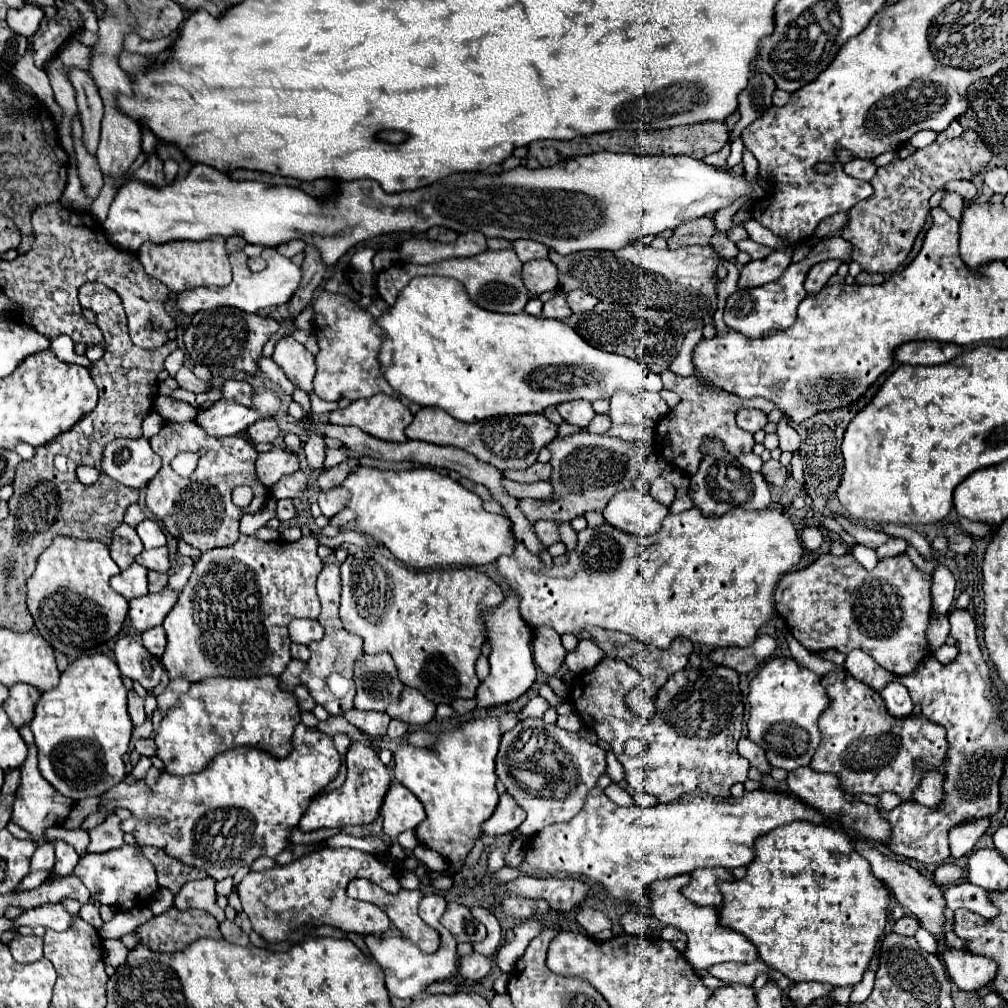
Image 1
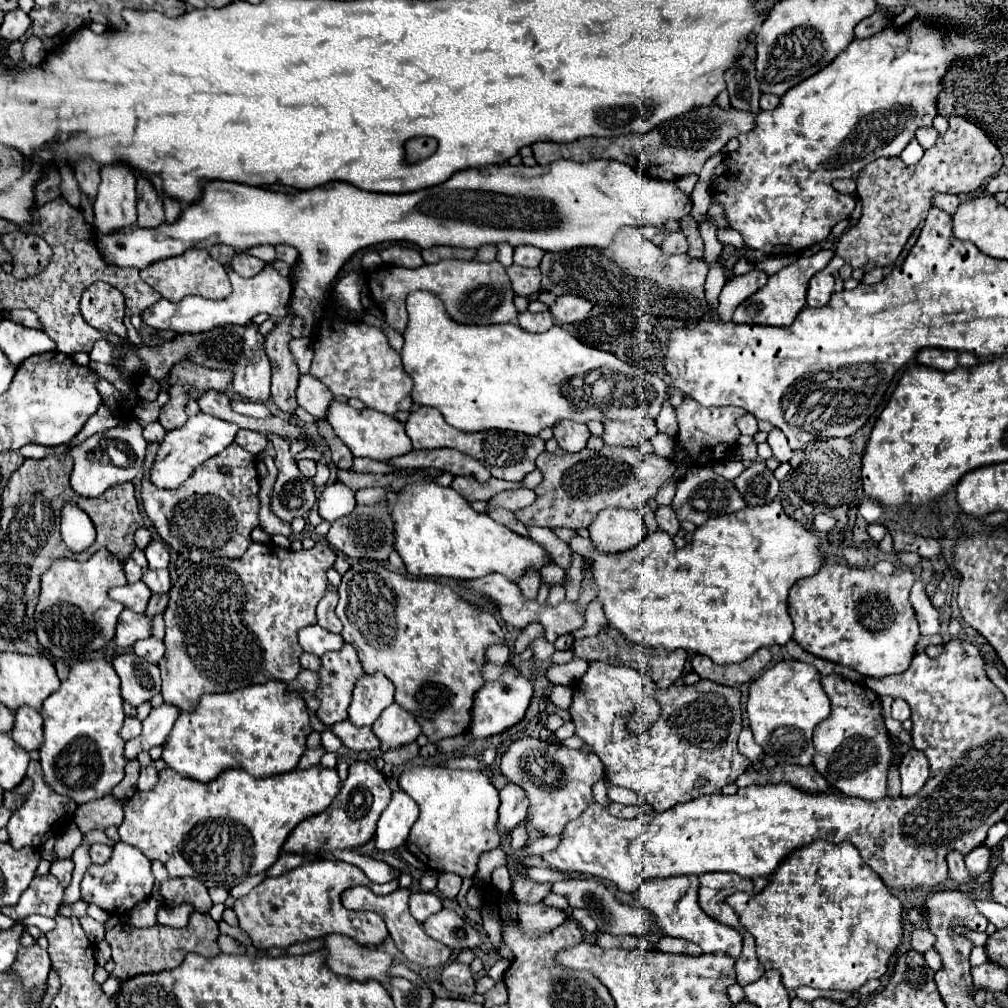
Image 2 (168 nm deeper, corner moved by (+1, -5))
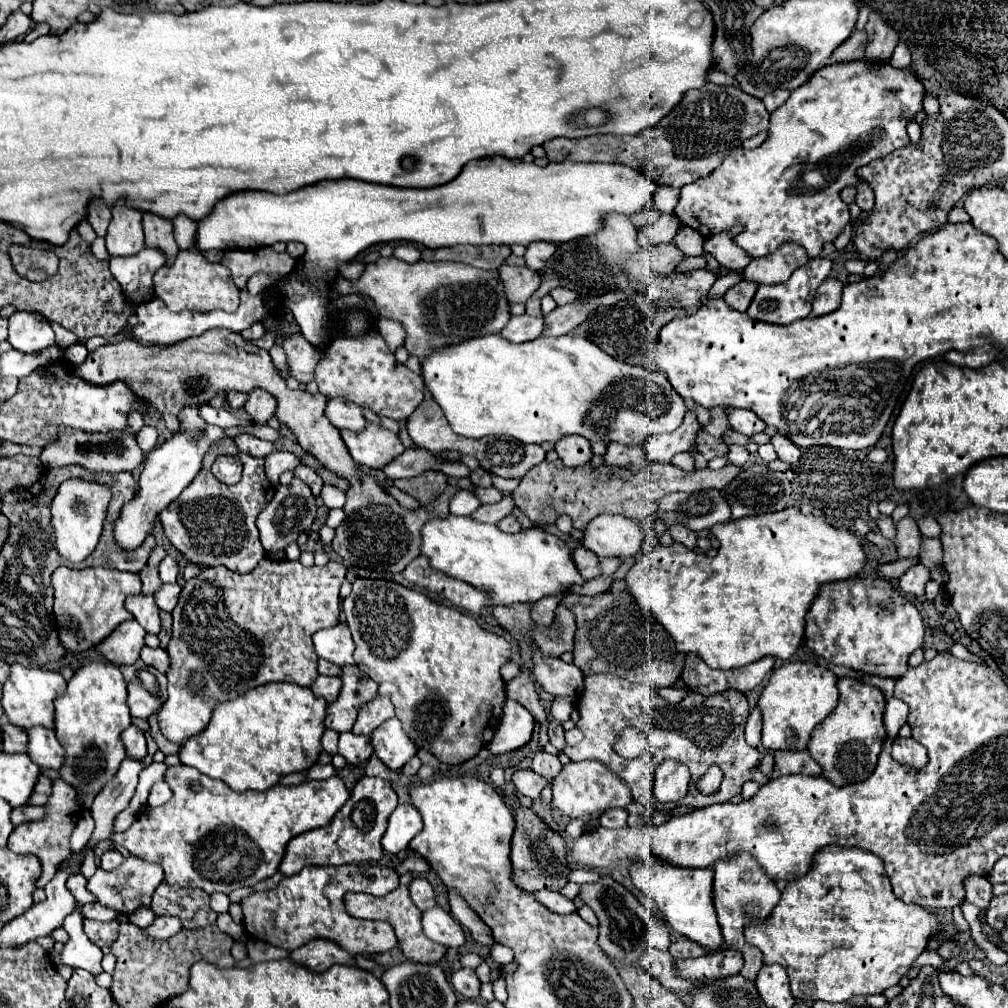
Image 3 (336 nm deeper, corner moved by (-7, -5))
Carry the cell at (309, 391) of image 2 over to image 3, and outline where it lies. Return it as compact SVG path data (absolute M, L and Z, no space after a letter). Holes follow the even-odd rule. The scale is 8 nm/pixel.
M330 398L326 402L326 410L324 410L326 418L338 428L338 430L354 430L360 432L364 428L364 416L360 406L344 400L344 398Z

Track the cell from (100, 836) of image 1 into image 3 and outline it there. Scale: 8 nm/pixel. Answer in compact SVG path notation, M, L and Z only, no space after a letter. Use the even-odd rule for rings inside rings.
M106 850L100 860L102 860L102 864L100 864L102 870L114 870L122 864L122 854L118 850Z

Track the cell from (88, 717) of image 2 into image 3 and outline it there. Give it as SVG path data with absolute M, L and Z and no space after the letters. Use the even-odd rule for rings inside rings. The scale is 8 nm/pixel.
M92 662L78 668L68 682L66 694L54 700L54 732L66 750L58 774L72 788L96 794L118 772L120 762L126 758L126 746L120 740L120 734L132 724L126 696L126 680L120 668L110 662Z

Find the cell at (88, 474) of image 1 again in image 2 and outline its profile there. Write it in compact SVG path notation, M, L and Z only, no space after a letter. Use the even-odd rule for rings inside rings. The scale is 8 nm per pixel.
M128 420L110 428L102 434L94 434L86 438L82 444L70 446L66 454L74 462L74 470L70 476L72 488L82 496L100 496L106 488L122 482L132 482L134 476L144 466L146 456L146 440L142 438L142 426L136 420Z

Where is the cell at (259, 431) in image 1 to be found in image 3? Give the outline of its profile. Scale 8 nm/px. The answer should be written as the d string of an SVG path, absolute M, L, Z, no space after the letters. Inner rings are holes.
M238 434L234 438L234 442L238 444L238 448L250 456L258 456L258 458L264 458L268 456L272 450L274 450L274 444L268 442L268 440L260 440L252 434Z

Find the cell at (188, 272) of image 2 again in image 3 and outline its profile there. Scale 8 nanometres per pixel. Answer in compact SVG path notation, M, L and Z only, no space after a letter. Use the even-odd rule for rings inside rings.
M196 248L192 250L180 250L174 264L162 266L154 274L154 292L158 298L166 302L166 306L174 312L180 310L224 310L224 312L236 312L238 308L238 288L232 282L230 270L224 264L214 264L204 258L204 254Z

